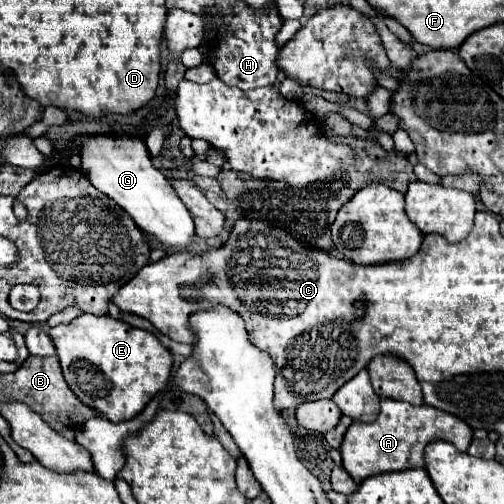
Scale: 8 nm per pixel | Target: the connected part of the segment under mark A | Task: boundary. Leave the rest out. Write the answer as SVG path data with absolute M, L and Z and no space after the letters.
M382 398L380 414L374 422L352 422L348 428L340 446L342 466L352 476L352 480L360 484L374 474L424 466L424 448L432 440L448 440L464 452L470 446L472 436L474 432L466 422L444 410L436 410L428 404L414 406L410 402Z

